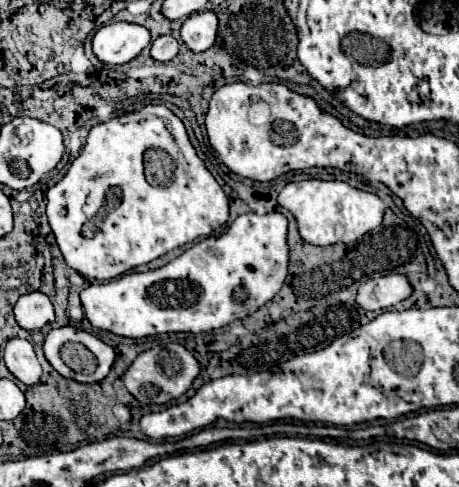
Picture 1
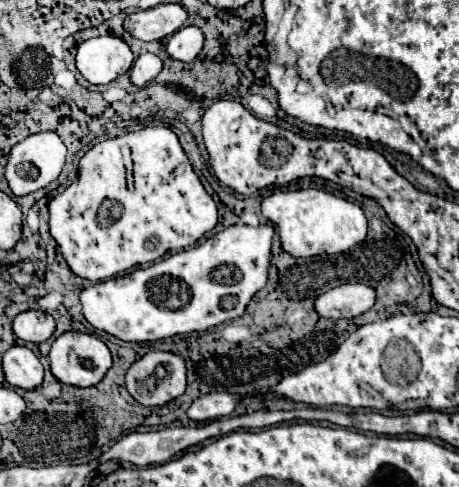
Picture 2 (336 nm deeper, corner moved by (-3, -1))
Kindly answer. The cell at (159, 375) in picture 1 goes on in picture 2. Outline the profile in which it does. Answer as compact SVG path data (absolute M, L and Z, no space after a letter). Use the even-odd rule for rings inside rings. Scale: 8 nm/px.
M154 350L136 360L126 372L126 388L132 398L144 406L164 406L186 390L186 360L174 352Z

